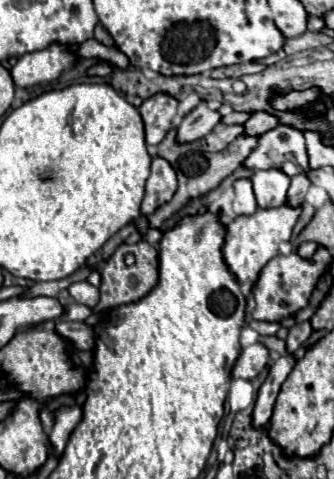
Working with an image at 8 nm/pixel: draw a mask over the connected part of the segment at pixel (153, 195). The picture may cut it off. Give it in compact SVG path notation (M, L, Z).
M155 156L151 162L151 176L147 178L141 214L151 216L159 206L163 206L167 200L171 200L175 190L177 190L175 170L171 168L171 164L165 158Z

